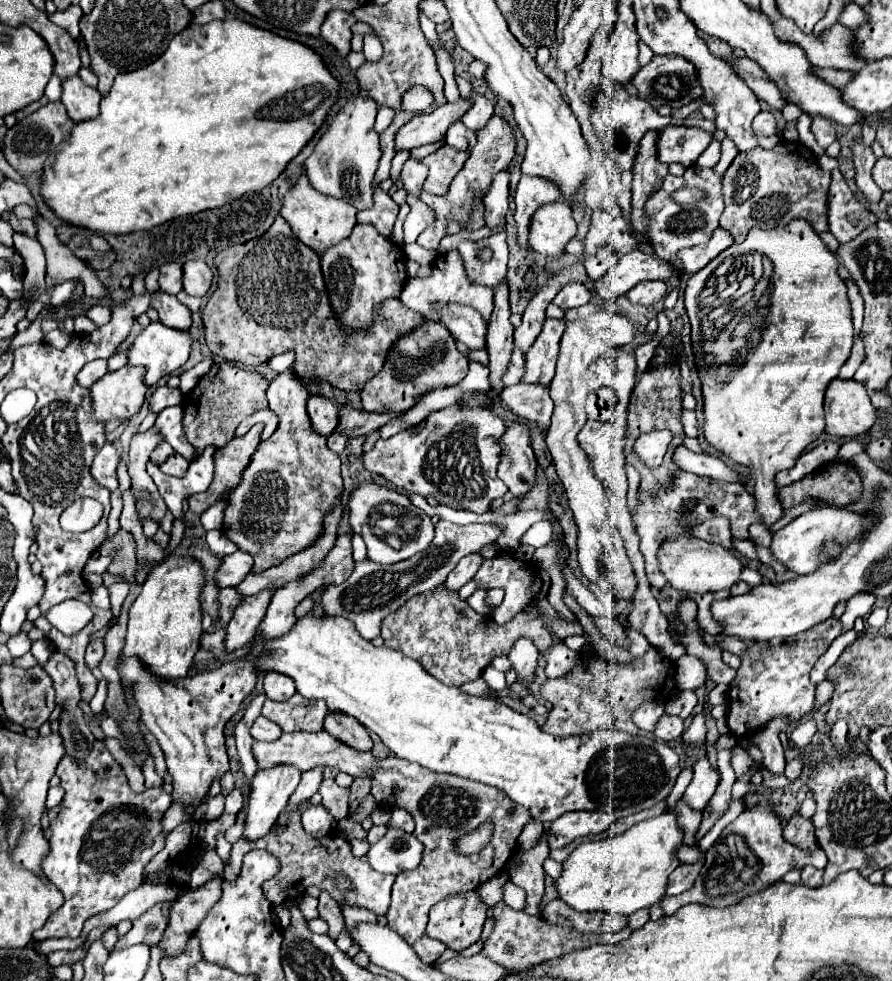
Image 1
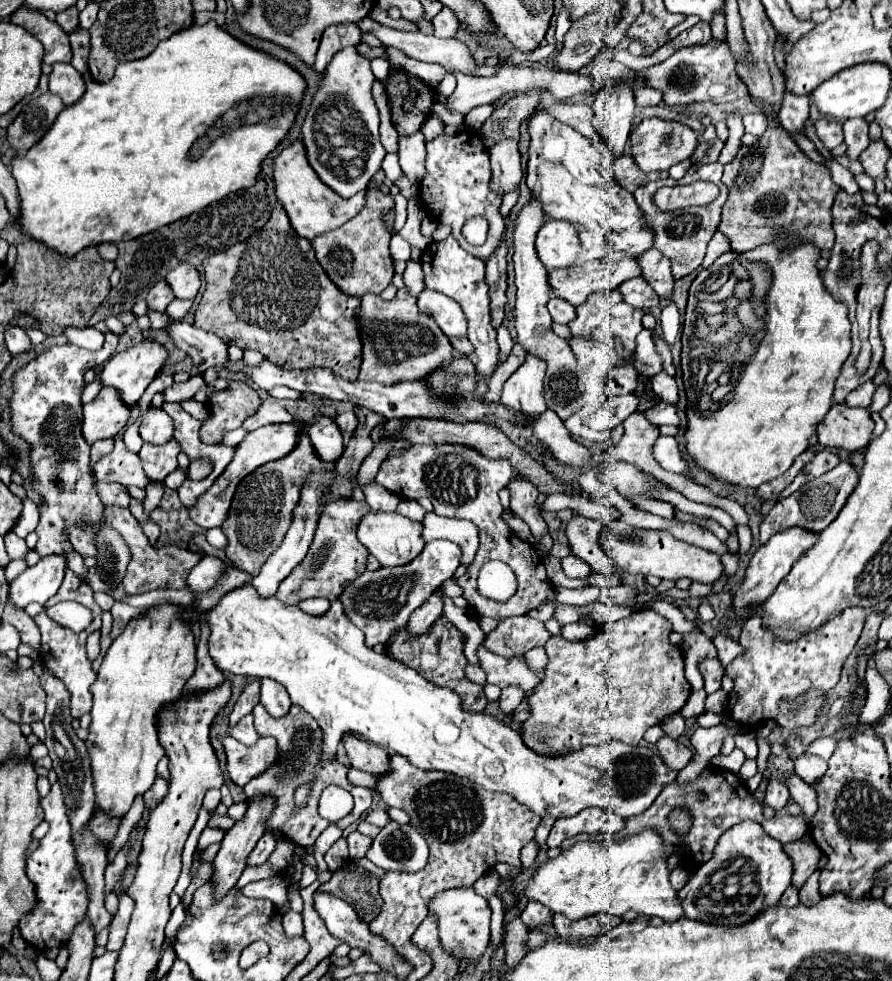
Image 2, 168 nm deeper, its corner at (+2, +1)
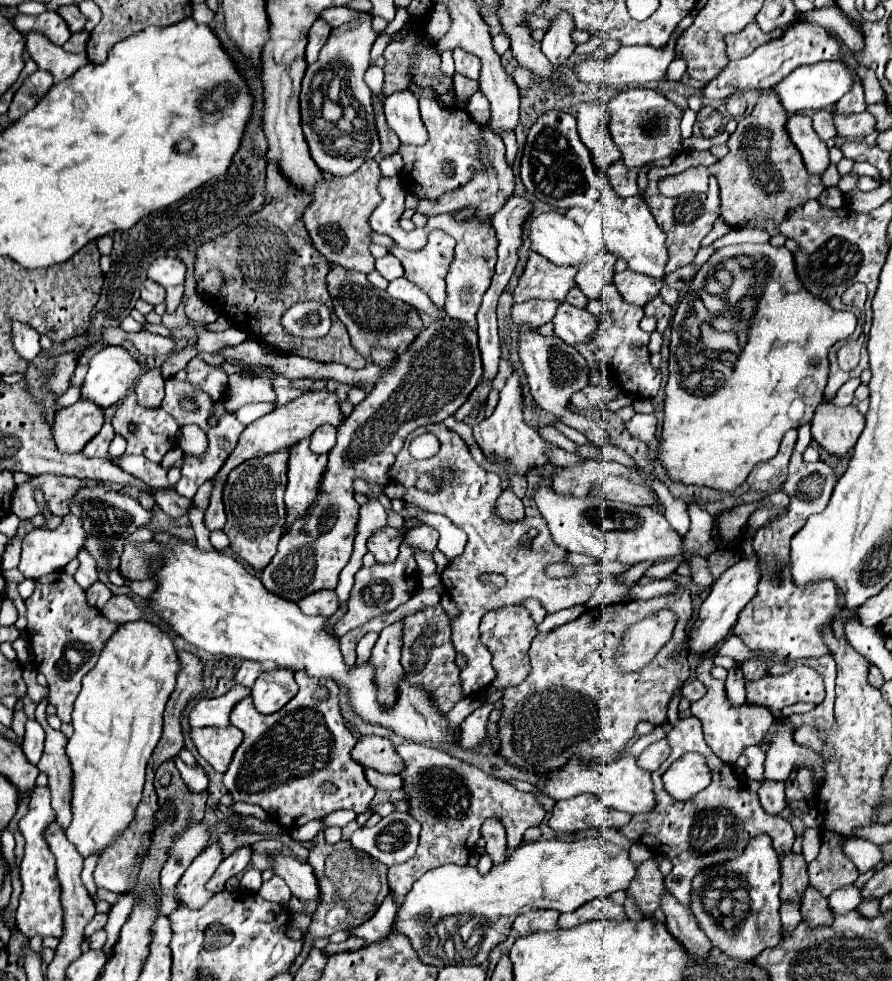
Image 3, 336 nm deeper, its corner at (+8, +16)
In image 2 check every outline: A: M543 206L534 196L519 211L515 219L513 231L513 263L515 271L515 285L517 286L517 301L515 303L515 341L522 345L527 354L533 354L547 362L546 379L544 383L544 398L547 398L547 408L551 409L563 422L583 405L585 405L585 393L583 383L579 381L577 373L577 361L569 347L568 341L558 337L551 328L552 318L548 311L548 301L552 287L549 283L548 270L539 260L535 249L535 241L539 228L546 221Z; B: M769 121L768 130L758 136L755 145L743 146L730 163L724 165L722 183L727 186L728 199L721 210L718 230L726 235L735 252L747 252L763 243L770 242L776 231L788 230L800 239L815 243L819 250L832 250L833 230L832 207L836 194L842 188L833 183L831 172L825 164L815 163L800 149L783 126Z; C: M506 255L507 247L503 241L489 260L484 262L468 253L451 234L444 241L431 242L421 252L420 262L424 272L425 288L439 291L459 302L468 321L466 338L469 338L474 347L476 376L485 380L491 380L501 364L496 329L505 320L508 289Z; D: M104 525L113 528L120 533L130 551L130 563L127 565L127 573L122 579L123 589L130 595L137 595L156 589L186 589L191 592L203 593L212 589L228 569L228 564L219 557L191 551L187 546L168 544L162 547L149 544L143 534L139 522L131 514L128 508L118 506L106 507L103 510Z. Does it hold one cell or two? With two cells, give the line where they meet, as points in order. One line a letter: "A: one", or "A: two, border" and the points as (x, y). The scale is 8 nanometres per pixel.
A: one
B: one
C: two, border (486, 262), (484, 281), (487, 285), (489, 298), (490, 325), (495, 330)
D: two, border (203, 554), (199, 562), (188, 573), (186, 578), (188, 587)

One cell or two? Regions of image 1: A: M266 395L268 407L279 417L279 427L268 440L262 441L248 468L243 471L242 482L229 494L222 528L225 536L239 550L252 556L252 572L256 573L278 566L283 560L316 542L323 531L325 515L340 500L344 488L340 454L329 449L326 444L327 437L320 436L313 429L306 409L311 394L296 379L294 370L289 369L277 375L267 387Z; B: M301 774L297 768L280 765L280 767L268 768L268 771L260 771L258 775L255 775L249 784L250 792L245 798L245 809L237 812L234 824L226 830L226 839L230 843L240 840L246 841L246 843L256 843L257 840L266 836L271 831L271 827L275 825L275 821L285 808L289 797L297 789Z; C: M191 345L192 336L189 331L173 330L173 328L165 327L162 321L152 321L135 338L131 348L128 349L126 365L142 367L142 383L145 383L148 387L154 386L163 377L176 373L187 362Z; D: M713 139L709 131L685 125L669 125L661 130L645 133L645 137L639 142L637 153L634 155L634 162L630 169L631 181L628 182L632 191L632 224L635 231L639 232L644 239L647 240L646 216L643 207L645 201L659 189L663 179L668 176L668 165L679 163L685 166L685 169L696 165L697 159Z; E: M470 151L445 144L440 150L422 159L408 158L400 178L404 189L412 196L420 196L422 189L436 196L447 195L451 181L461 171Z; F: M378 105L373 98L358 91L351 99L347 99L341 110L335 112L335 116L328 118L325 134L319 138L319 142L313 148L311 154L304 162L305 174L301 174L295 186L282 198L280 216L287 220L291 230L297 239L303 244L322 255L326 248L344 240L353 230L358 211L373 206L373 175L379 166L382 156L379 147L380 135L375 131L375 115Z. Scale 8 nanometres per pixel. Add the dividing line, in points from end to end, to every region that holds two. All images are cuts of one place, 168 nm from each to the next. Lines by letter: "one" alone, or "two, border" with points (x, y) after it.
A: one
B: two, border (245, 809), (244, 824), (241, 839)
C: one
D: two, border (658, 131), (655, 140), (655, 154), (660, 161), (667, 165)
E: two, border (421, 159), (427, 169), (427, 174), (422, 183), (423, 188)
F: two, border (305, 172), (306, 178), (317, 190), (327, 195), (344, 199), (358, 210)

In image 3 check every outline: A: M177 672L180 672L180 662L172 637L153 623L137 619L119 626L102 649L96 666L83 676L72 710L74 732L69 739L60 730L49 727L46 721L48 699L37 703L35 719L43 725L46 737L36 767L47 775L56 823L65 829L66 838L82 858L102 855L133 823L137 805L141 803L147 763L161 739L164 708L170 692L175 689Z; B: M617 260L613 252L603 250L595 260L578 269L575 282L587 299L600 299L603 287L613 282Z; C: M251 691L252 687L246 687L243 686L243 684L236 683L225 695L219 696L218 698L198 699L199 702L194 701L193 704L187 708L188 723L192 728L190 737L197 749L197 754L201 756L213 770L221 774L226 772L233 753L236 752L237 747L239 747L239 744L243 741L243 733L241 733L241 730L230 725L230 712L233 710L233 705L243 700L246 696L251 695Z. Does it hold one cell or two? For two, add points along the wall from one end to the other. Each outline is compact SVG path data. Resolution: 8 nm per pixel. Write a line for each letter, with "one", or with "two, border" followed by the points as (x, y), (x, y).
A: two, border (68, 739), (65, 753), (72, 773), (72, 790), (71, 818), (66, 829)
B: one
C: two, border (229, 725), (202, 726), (192, 729)

